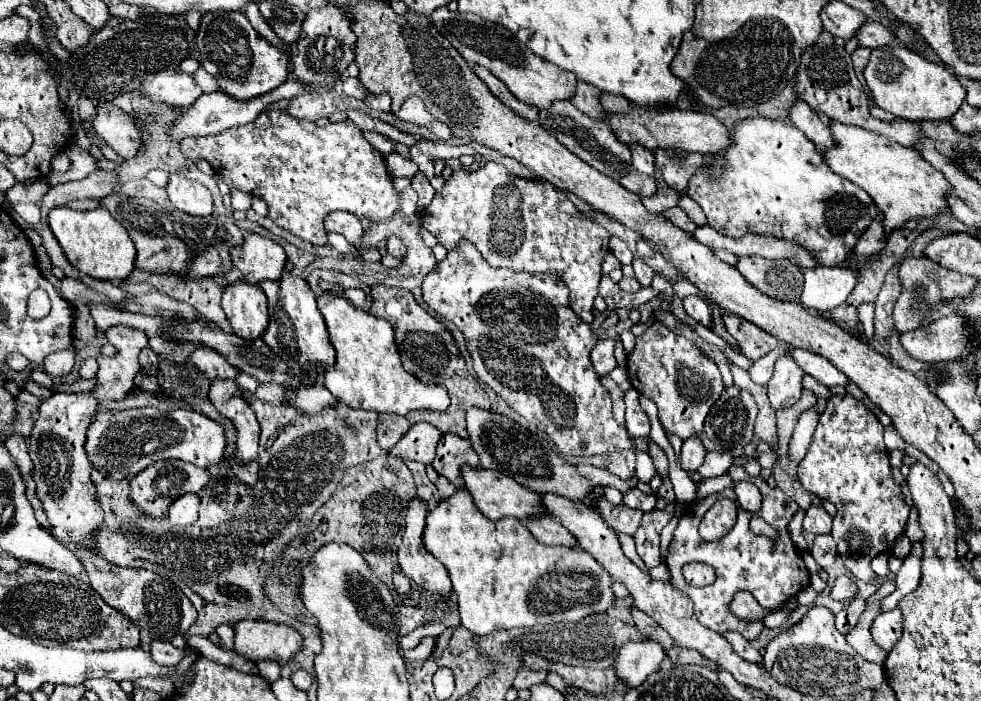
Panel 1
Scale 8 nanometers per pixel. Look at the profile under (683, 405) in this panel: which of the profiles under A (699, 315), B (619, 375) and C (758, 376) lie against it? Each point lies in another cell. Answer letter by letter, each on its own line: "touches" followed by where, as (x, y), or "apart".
A: apart
B: touches (628, 377)
C: apart

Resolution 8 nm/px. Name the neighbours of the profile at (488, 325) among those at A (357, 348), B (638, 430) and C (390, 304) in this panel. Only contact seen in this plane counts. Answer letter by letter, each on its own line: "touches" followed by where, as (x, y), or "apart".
A: apart
B: touches (628, 434)
C: touches (480, 382)

